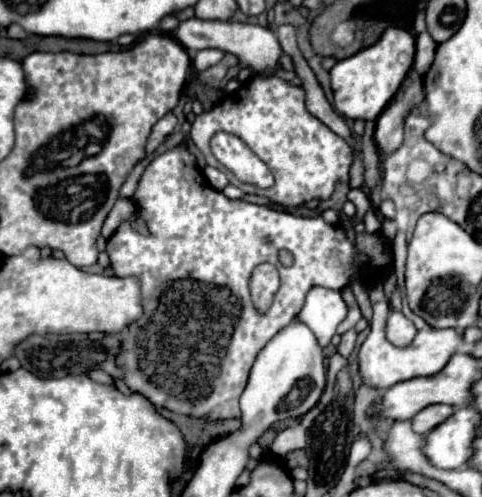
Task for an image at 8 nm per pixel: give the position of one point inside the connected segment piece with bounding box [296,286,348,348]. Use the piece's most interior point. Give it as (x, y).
(324, 309)

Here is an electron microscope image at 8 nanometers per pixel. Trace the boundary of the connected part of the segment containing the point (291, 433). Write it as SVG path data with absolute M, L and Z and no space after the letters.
M296 424L278 432L274 444L270 446L270 452L276 456L286 456L288 452L300 450L304 446L306 446L306 430L300 424Z

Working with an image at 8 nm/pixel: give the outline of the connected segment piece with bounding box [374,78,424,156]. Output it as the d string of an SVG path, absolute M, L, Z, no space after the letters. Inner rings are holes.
M416 78L404 92L404 98L400 102L392 102L376 120L376 132L374 142L378 150L386 156L396 152L402 146L402 134L404 134L404 116L418 106L424 100L422 92L422 80Z

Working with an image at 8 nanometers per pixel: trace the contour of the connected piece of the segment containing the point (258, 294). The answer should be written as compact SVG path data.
M258 264L250 276L250 296L252 296L252 302L254 302L254 308L264 314L272 300L274 300L274 294L280 286L280 280L278 280L278 272L272 264Z

